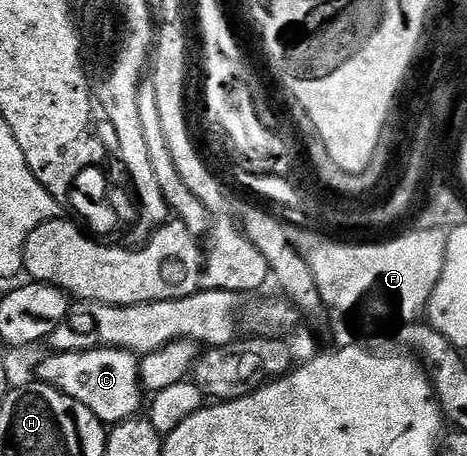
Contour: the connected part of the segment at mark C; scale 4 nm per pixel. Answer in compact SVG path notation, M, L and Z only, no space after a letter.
M92 348L82 352L53 352L37 368L36 379L83 402L101 423L112 426L130 420L142 410L141 366L134 353L122 348Z

